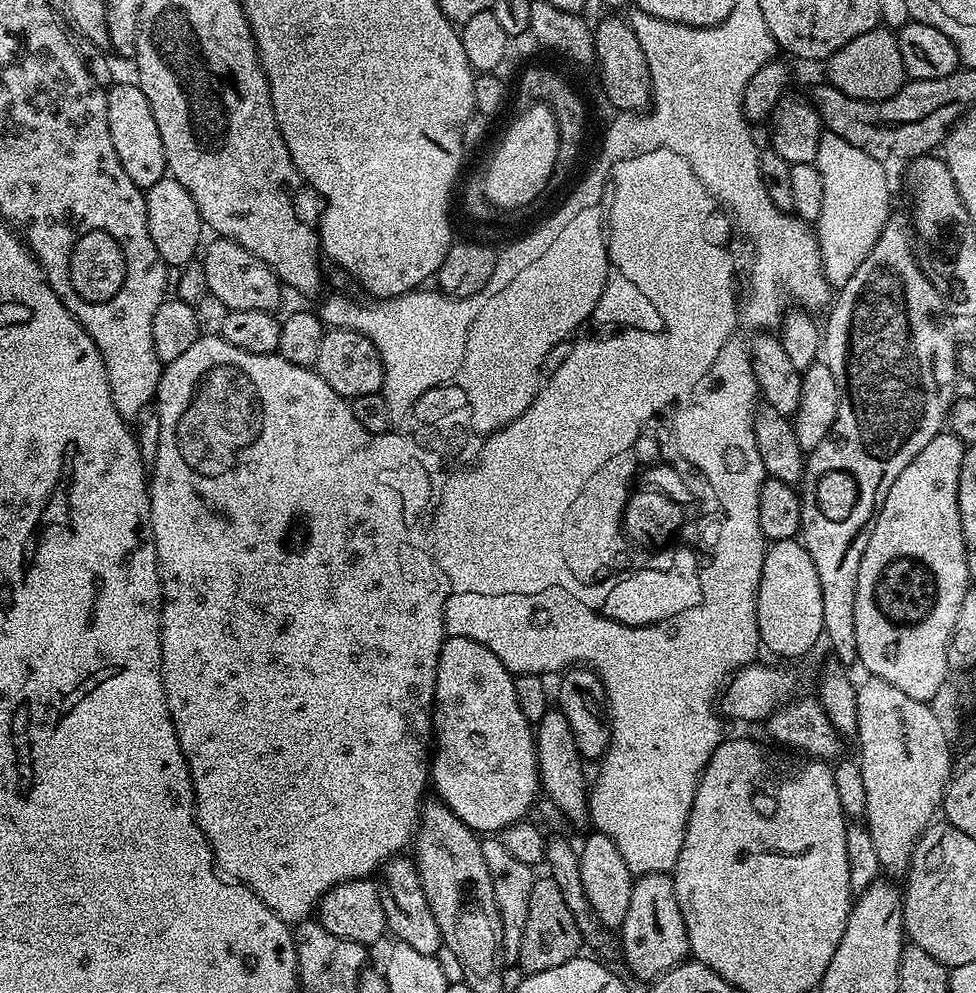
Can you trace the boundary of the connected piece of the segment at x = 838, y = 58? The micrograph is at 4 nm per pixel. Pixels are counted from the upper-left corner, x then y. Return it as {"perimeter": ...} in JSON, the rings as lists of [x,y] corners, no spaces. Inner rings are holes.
{"perimeter":[[[883,26],[871,28],[866,34],[842,46],[827,61],[826,67],[830,83],[842,90],[842,94],[850,94],[850,98],[859,100],[885,100],[898,94],[906,82],[902,50],[896,41],[896,32]]]}

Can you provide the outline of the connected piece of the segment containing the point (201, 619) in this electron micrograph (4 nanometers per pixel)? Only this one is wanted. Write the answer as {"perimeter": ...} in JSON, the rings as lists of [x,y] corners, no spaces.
{"perimeter":[[[201,334],[201,335],[200,335],[200,336],[199,336],[199,338],[197,338],[197,339],[196,339],[196,341],[195,341],[195,342],[194,342],[194,346],[190,346],[190,350],[185,350],[185,351],[184,351],[184,353],[182,353],[182,355],[180,355],[180,356],[179,356],[179,357],[178,357],[178,358],[174,358],[174,362],[170,362],[170,363],[169,363],[169,364],[165,364],[165,365],[163,365],[163,368],[162,368],[162,371],[161,371],[161,374],[160,374],[160,385],[159,385],[159,386],[158,386],[158,390],[157,390],[157,391],[156,391],[156,398],[155,398],[155,401],[154,401],[154,408],[155,408],[155,411],[156,411],[156,412],[158,412],[158,413],[159,413],[159,415],[160,415],[160,420],[161,420],[161,434],[160,434],[160,435],[158,435],[158,456],[157,456],[157,461],[156,461],[156,462],[154,462],[154,466],[153,466],[153,468],[152,468],[152,470],[151,470],[151,471],[150,471],[150,507],[149,507],[149,510],[148,510],[148,519],[149,519],[149,520],[151,520],[151,521],[152,521],[152,537],[153,537],[153,538],[154,538],[154,546],[155,546],[155,547],[156,547],[156,561],[157,561],[157,562],[158,562],[158,566],[159,566],[159,567],[160,567],[160,590],[161,590],[161,593],[162,593],[162,607],[161,607],[161,609],[160,609],[160,672],[161,672],[161,673],[162,673],[162,674],[163,674],[163,676],[164,676],[164,692],[165,692],[165,693],[166,693],[166,695],[168,695],[168,709],[169,709],[169,710],[170,710],[170,714],[171,714],[171,715],[172,715],[172,721],[173,721],[173,722],[174,722],[174,730],[175,730],[175,731],[176,731],[176,737],[177,737],[177,738],[178,738],[178,742],[179,742],[179,743],[180,743],[180,749],[181,749],[181,750],[182,750],[182,754],[183,754],[183,755],[184,755],[184,757],[185,757],[185,758],[186,758],[186,762],[187,762],[187,763],[188,763],[188,773],[189,773],[189,774],[191,774],[191,775],[192,775],[192,791],[193,791],[193,793],[194,793],[194,803],[195,803],[195,805],[196,805],[196,820],[197,820],[197,821],[198,821],[198,822],[199,822],[199,823],[200,823],[200,828],[201,828],[201,829],[202,829],[202,831],[204,831],[204,837],[205,837],[205,838],[207,838],[207,839],[208,839],[208,845],[209,845],[209,846],[210,846],[210,847],[212,847],[212,858],[213,858],[213,861],[214,861],[214,863],[215,863],[215,865],[216,865],[216,867],[217,867],[217,869],[219,869],[219,871],[220,871],[220,872],[221,872],[221,873],[223,873],[223,875],[224,875],[224,876],[225,876],[225,877],[228,877],[228,878],[231,878],[231,879],[232,879],[232,880],[233,880],[233,881],[236,881],[236,882],[239,882],[239,883],[242,883],[242,884],[247,884],[247,885],[248,885],[248,889],[249,889],[249,890],[250,890],[250,891],[251,891],[251,892],[252,892],[252,893],[254,893],[254,894],[255,894],[255,895],[256,895],[256,896],[257,896],[257,897],[258,897],[258,898],[262,898],[262,902],[263,902],[263,903],[264,903],[264,905],[265,905],[265,906],[267,906],[267,907],[268,907],[268,909],[269,909],[269,910],[270,910],[270,911],[271,911],[271,912],[276,912],[276,913],[278,913],[278,914],[279,914],[279,915],[280,915],[280,916],[281,916],[281,918],[282,918],[282,919],[283,919],[283,920],[286,920],[286,921],[288,921],[288,923],[289,923],[289,925],[292,925],[292,926],[295,926],[295,925],[297,925],[297,924],[299,924],[299,923],[301,923],[301,922],[303,922],[303,921],[305,921],[305,920],[307,920],[307,919],[309,919],[309,917],[311,917],[311,916],[312,916],[312,915],[313,915],[313,912],[314,912],[314,909],[315,909],[315,908],[316,908],[316,907],[317,907],[317,905],[319,905],[319,903],[320,903],[320,900],[321,900],[321,898],[323,898],[323,896],[325,896],[325,894],[326,894],[326,893],[327,893],[327,892],[329,892],[329,891],[330,891],[330,890],[331,890],[331,889],[332,889],[332,888],[333,888],[333,887],[334,887],[334,886],[338,886],[338,885],[339,885],[339,884],[341,884],[341,883],[342,883],[342,882],[346,882],[346,881],[347,881],[347,880],[363,880],[363,879],[365,879],[365,878],[368,878],[368,877],[371,877],[371,876],[372,876],[372,875],[373,875],[373,873],[372,873],[372,871],[374,871],[374,870],[375,870],[375,868],[376,868],[376,871],[377,871],[377,870],[380,870],[380,869],[383,869],[383,867],[384,867],[384,864],[385,864],[385,863],[386,863],[386,861],[387,861],[387,860],[390,860],[390,859],[392,859],[392,857],[394,857],[394,856],[399,856],[399,855],[401,855],[401,853],[403,853],[403,852],[404,852],[404,851],[405,851],[405,849],[404,849],[404,847],[406,847],[406,846],[407,846],[407,844],[408,844],[408,847],[409,847],[409,845],[411,845],[411,844],[412,844],[412,843],[413,843],[413,840],[414,840],[414,837],[415,837],[415,835],[416,835],[416,829],[417,829],[417,827],[418,827],[418,825],[419,825],[419,822],[420,822],[420,810],[421,810],[421,807],[422,807],[422,801],[423,801],[423,800],[424,800],[424,799],[425,799],[425,796],[424,796],[424,787],[426,787],[426,786],[427,786],[427,787],[429,787],[429,784],[430,784],[430,764],[429,764],[429,760],[430,760],[430,749],[431,749],[431,748],[432,748],[432,747],[433,747],[433,744],[434,744],[434,725],[433,725],[433,723],[432,723],[432,713],[433,713],[433,711],[434,711],[434,701],[435,701],[435,699],[436,699],[436,675],[437,675],[437,674],[438,674],[438,658],[439,658],[439,657],[440,657],[440,651],[441,651],[441,650],[442,650],[442,646],[443,646],[443,645],[444,645],[444,641],[445,641],[445,639],[446,639],[446,629],[445,629],[445,627],[444,627],[444,607],[445,607],[445,606],[446,606],[446,602],[447,602],[447,601],[448,601],[448,599],[449,599],[449,597],[450,597],[450,596],[451,596],[451,595],[452,595],[452,591],[451,591],[451,590],[449,590],[449,588],[448,588],[448,580],[451,580],[451,576],[448,576],[448,568],[436,568],[436,556],[440,556],[440,552],[436,552],[436,528],[432,528],[432,524],[436,524],[436,520],[440,520],[440,512],[436,512],[436,508],[440,508],[440,500],[435,500],[435,499],[434,499],[434,498],[432,498],[432,497],[431,497],[431,495],[430,495],[430,490],[431,490],[431,489],[432,489],[432,483],[431,483],[431,482],[430,482],[430,478],[428,478],[428,479],[426,479],[426,480],[424,480],[424,479],[422,479],[422,477],[423,477],[423,473],[421,473],[421,469],[420,469],[420,465],[421,465],[421,463],[420,463],[420,462],[413,462],[413,461],[412,461],[412,444],[406,444],[406,438],[398,438],[398,436],[395,436],[395,435],[393,435],[393,434],[392,434],[392,433],[390,433],[390,432],[371,432],[371,431],[370,431],[370,430],[366,430],[366,426],[362,426],[362,422],[358,422],[358,418],[354,418],[354,414],[353,414],[353,413],[352,413],[352,406],[351,406],[351,403],[349,403],[349,401],[347,401],[347,400],[345,400],[345,399],[344,399],[344,397],[343,397],[343,396],[340,396],[340,395],[339,395],[339,394],[337,394],[337,392],[335,392],[335,391],[334,391],[334,390],[330,390],[330,386],[329,386],[329,385],[328,385],[328,383],[326,383],[326,382],[325,382],[325,381],[324,381],[324,380],[323,380],[323,378],[321,378],[321,377],[320,377],[320,373],[319,373],[319,372],[317,372],[317,371],[315,371],[315,370],[313,370],[313,369],[312,369],[312,368],[303,368],[303,367],[302,367],[302,366],[298,366],[298,365],[297,365],[297,364],[292,364],[292,363],[290,363],[290,361],[288,361],[288,359],[287,359],[287,358],[286,358],[286,357],[284,357],[284,356],[282,356],[282,355],[279,355],[279,354],[250,354],[250,353],[249,353],[249,352],[247,352],[247,351],[246,351],[246,350],[242,350],[242,349],[241,349],[241,348],[239,348],[239,347],[238,347],[238,346],[234,346],[234,345],[233,345],[233,344],[231,344],[231,343],[230,343],[230,342],[226,342],[226,341],[225,341],[225,340],[224,340],[224,338],[223,338],[223,336],[221,336],[221,335],[219,335],[219,334],[213,334],[213,336],[208,336],[208,334]]]}

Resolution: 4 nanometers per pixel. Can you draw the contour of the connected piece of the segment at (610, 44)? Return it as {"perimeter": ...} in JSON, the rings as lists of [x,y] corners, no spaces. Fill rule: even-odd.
{"perimeter":[[[604,14],[594,30],[595,48],[598,65],[600,64],[600,84],[604,87],[604,96],[616,110],[644,110],[653,103],[652,75],[642,54],[642,42],[634,34],[631,23],[620,14]]]}

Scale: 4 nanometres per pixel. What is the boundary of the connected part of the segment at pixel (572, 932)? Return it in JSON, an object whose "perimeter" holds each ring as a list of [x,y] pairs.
{"perimeter":[[[547,874],[537,875],[530,890],[530,914],[526,914],[526,930],[522,934],[519,967],[524,967],[523,971],[531,974],[562,966],[564,962],[579,955],[583,944],[577,920],[563,901],[562,890],[558,890],[558,882],[554,882]]]}

